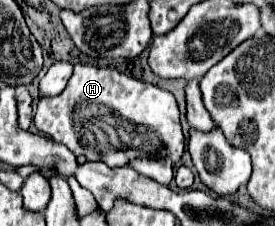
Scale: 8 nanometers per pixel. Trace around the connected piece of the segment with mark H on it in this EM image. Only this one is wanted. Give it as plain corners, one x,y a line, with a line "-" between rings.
76,64
74,66
74,74
68,80
68,86
64,88
62,94
54,96
54,98
40,98
38,100
38,108
34,114
34,124
38,130
42,130
44,134
52,136
56,142
64,144
68,150
72,150
76,156
84,156
86,160
102,160
108,166
126,166
132,158
140,158
140,156
148,156
148,158
170,158
174,164
182,158
184,152
184,136
182,136
182,126
180,126
180,112
178,112
178,104
174,100
174,96
158,86
152,86
148,82
140,82
136,78
130,78
114,68
98,68
98,66
88,66
88,64

